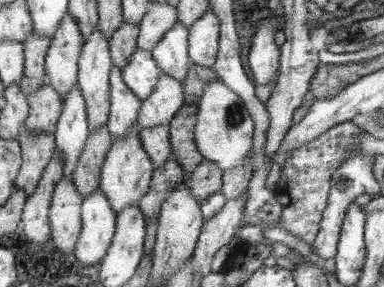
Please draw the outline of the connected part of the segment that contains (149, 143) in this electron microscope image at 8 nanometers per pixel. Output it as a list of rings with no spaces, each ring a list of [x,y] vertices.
[[[169,125],[147,127],[139,129],[139,138],[142,149],[148,154],[154,168],[164,165],[171,157],[171,143],[169,140]]]

